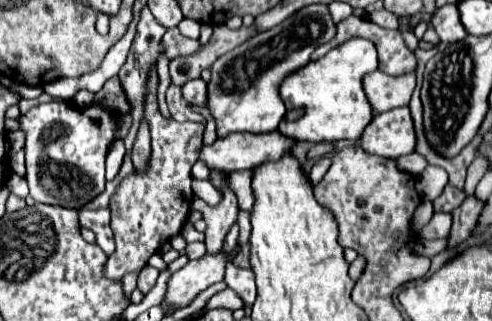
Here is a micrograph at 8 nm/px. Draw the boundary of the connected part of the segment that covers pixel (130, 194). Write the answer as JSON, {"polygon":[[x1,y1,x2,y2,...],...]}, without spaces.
{"polygon":[[151,72,149,78,149,86,147,86,147,100,145,100,145,120,149,124,151,130,151,164,149,170,145,174,141,172,133,172,131,176,127,176,121,186,117,188,109,208,111,208,111,230,115,234,115,244,117,250,113,256,109,256,107,266,105,266,105,274,107,278,113,280,121,280,129,270,141,270,147,264,147,258,151,254,155,254,159,250,159,246,173,238,175,234,181,232,181,226,187,222,187,214,189,214,189,204,193,198,191,192,191,166,197,162,199,150,201,150,201,140,203,140,203,130,205,124,201,122,177,122,177,120,167,120,161,116,159,112,159,104,157,104,157,72]]}

